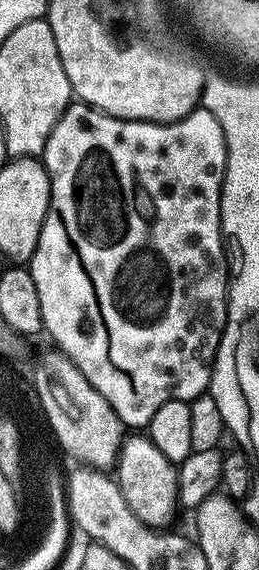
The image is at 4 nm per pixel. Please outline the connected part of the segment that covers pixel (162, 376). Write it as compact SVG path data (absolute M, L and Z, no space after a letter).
M73 103L61 116L45 144L43 164L49 173L49 210L37 249L27 262L29 274L35 279L35 289L39 291L39 305L43 311L41 323L44 332L49 332L57 340L56 348L68 353L81 374L107 399L109 406L119 415L122 426L148 426L149 420L155 411L159 411L159 407L163 407L163 403L193 402L210 388L213 363L217 359L217 349L229 317L231 265L225 262L227 249L221 232L221 188L225 182L226 159L223 127L219 127L219 119L215 119L215 115L204 107L194 109L178 121L158 125L156 121L124 121L110 117L91 105Z

